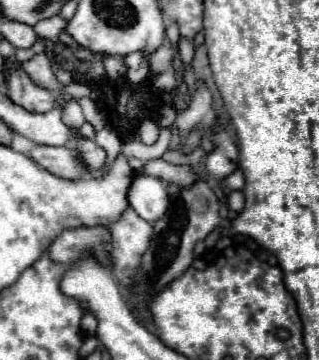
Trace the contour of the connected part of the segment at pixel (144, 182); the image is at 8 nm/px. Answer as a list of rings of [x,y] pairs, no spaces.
[[[138,175],[134,177],[130,185],[130,207],[138,211],[142,219],[148,223],[154,223],[166,213],[166,203],[168,203],[168,193],[166,193],[166,183],[154,177]]]

